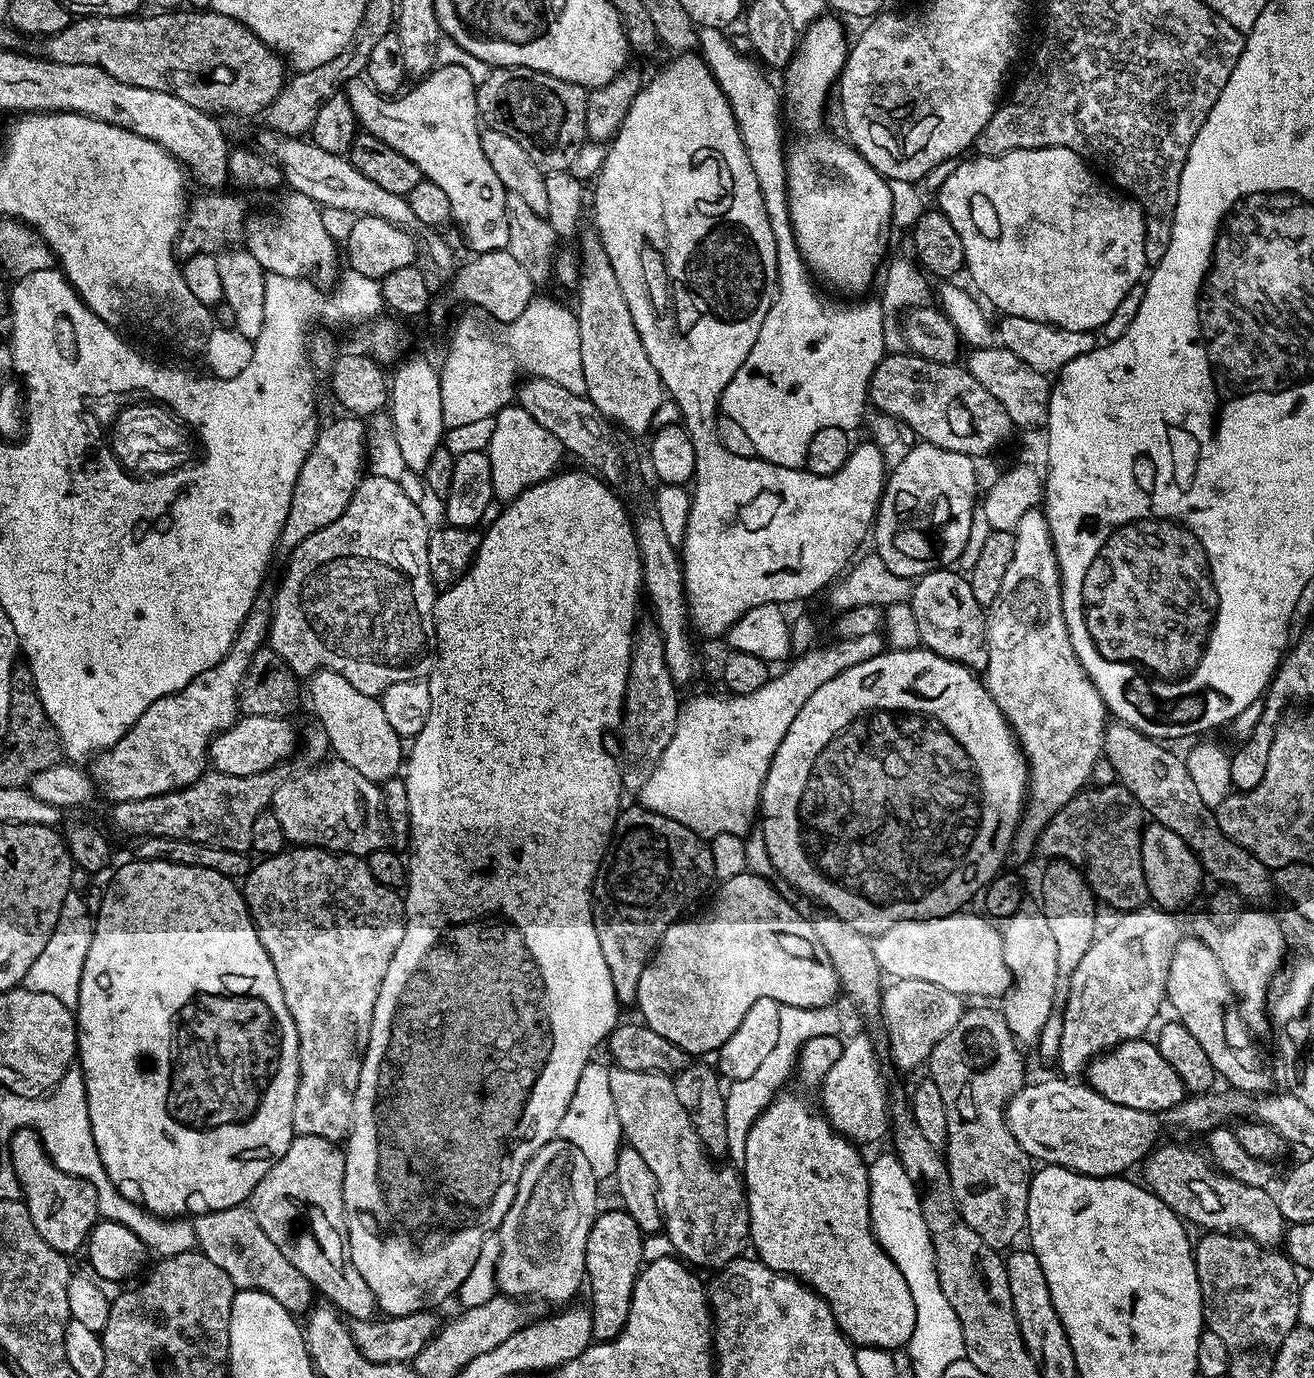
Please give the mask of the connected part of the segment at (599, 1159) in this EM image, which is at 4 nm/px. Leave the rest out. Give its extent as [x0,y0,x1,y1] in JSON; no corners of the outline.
[559,1062,622,1181]

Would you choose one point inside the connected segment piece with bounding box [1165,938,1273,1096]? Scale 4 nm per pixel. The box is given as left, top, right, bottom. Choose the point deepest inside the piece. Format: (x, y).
(1196, 989)

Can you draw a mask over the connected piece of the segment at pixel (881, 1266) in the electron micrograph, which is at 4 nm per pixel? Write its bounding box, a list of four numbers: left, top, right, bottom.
[742,1094,916,1350]

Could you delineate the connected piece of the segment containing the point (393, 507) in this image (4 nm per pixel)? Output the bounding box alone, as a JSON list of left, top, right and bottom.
[267,474,437,697]

